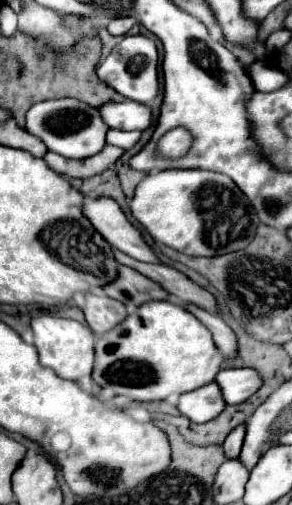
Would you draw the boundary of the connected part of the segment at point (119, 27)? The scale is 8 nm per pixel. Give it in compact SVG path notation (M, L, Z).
M115 18L115 20L109 22L107 30L109 30L113 36L125 36L135 22L137 22L135 18Z

